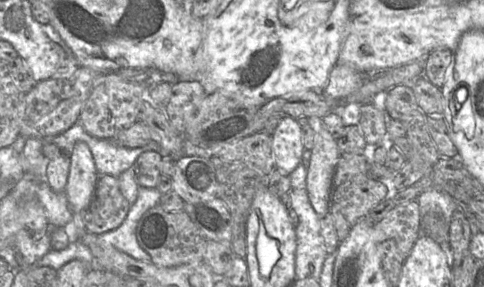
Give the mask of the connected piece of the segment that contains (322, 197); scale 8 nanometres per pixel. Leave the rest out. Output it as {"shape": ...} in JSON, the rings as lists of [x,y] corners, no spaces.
{"shape":[[[316,116],[308,119],[315,138],[307,169],[307,193],[313,209],[322,216],[329,211],[332,180],[341,152],[335,137],[324,127],[322,119]]]}

